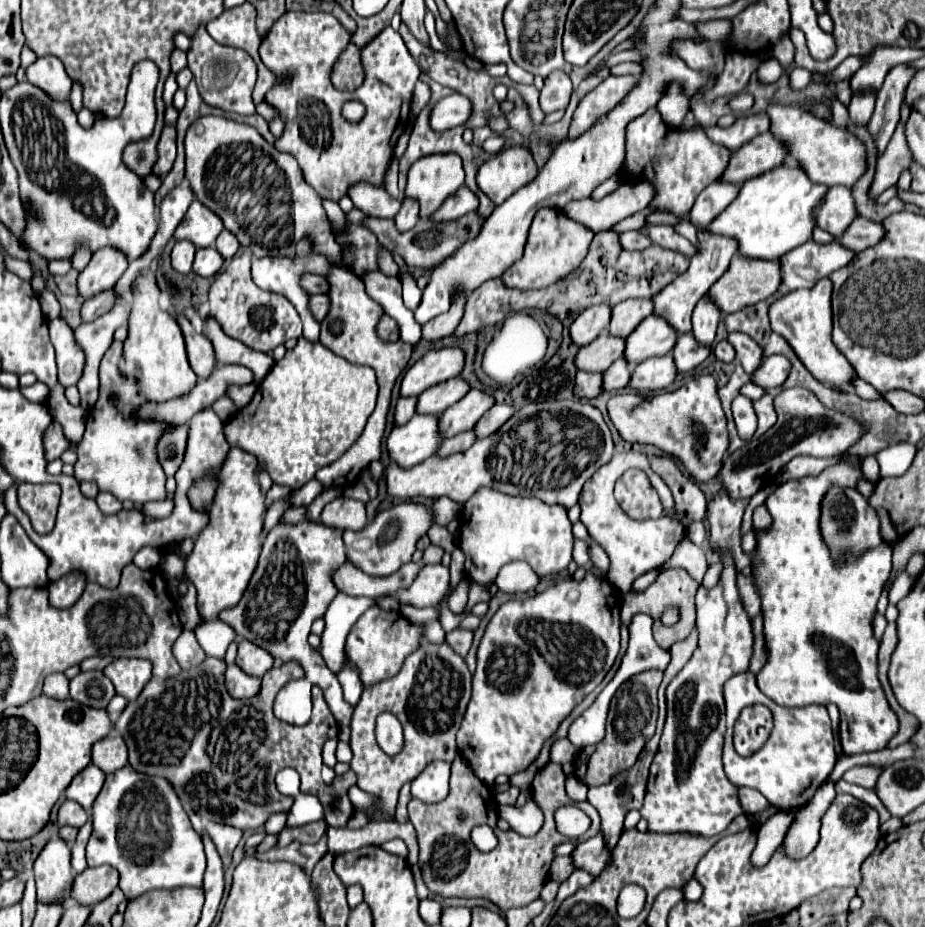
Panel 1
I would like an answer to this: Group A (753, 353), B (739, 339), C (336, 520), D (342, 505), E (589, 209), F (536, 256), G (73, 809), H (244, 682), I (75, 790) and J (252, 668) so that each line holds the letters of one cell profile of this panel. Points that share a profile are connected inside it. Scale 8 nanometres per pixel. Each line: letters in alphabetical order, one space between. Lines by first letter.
A B
C D
E
F
G
H
I
J

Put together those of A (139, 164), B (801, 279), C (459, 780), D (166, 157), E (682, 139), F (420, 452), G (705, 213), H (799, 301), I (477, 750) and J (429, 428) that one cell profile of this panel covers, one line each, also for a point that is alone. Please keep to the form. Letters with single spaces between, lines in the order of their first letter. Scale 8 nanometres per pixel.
A
B
C
D
E
F J
G
H
I

